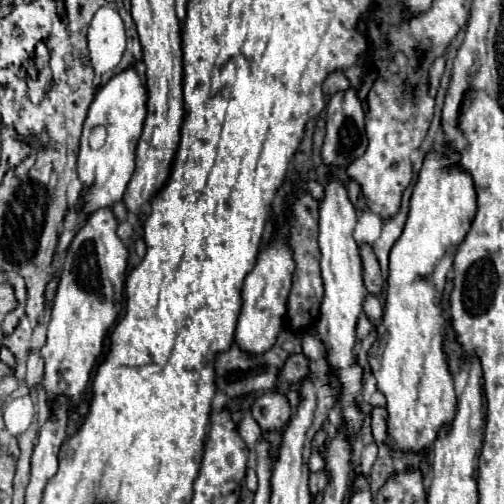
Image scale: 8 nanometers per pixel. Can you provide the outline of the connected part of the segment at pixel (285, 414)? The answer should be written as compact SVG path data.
M264 392L252 402L254 420L260 424L264 432L280 430L288 420L292 410L288 408L288 400L280 392Z

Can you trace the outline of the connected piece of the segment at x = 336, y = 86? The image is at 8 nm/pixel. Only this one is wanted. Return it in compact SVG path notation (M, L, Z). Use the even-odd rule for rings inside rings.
M334 72L326 78L324 82L324 94L326 96L332 96L332 94L338 94L338 92L346 92L350 88L350 82L346 76L342 76L342 72Z

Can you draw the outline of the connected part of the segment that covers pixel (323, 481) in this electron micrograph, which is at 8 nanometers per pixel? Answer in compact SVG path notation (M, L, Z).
M326 470L312 472L312 474L310 474L310 492L312 492L312 494L318 494L320 490L324 490L326 484L328 484L328 474L326 474Z

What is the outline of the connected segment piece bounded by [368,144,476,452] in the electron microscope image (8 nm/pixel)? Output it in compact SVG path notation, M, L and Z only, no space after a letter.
M444 144L440 150L430 150L424 158L424 164L418 174L418 182L412 190L410 212L406 218L406 226L402 236L396 240L390 250L390 274L388 274L388 290L386 290L386 310L382 324L376 328L378 338L370 350L370 366L372 374L378 380L378 390L386 396L388 410L388 434L390 442L398 450L422 450L430 448L434 436L438 436L438 428L446 424L446 420L454 418L456 412L456 392L454 378L448 368L448 356L444 352L446 338L446 320L442 316L442 292L446 286L448 272L454 262L454 254L458 246L464 242L472 218L476 214L476 190L470 174L460 166L460 154Z

